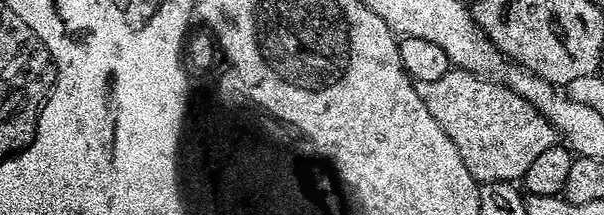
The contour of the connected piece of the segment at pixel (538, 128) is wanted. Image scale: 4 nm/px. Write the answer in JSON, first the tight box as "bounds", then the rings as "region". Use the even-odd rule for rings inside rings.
{"bounds":[420,70,558,184],"region":[[[451,70],[444,74],[444,78],[436,78],[436,82],[421,85],[420,93],[424,106],[428,108],[428,114],[432,114],[432,118],[436,118],[444,134],[452,138],[456,150],[460,150],[460,158],[464,158],[464,166],[468,166],[472,178],[482,184],[493,180],[521,181],[528,166],[532,166],[532,161],[543,150],[548,150],[557,143],[558,133],[546,116],[540,114],[540,110],[536,110],[525,98],[505,84],[493,78],[480,76],[477,72]]]}

